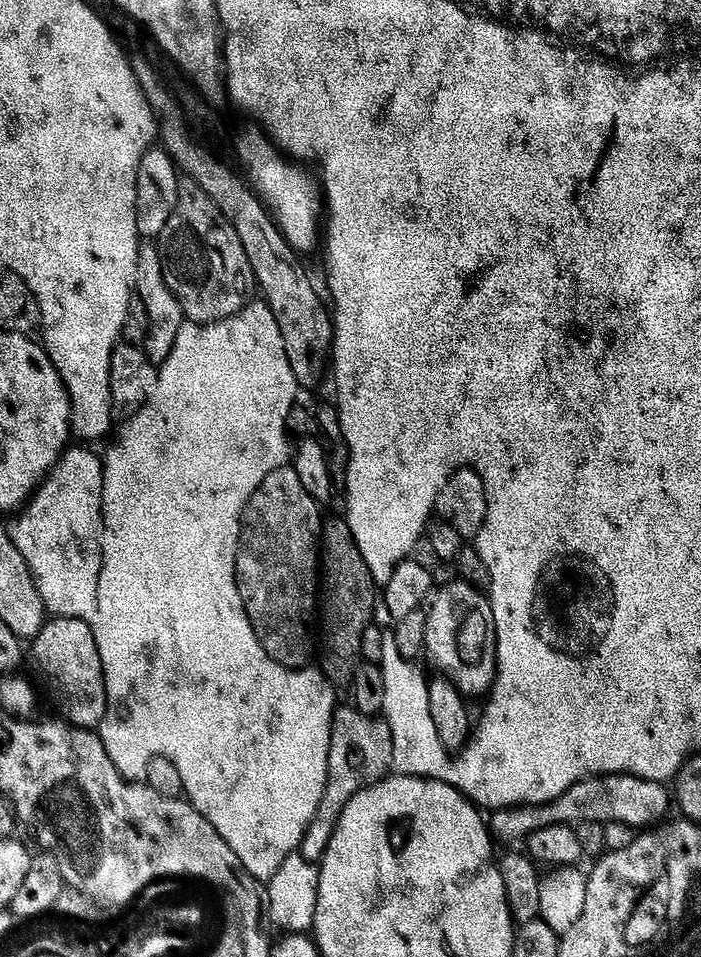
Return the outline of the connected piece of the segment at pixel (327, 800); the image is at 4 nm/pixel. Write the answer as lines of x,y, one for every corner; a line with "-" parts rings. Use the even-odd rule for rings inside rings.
341,707
332,722
330,762
328,763
328,785
314,821
318,829
331,830
342,810
363,788
369,788
385,779
393,771
394,742
387,720
374,716
363,716
355,707

